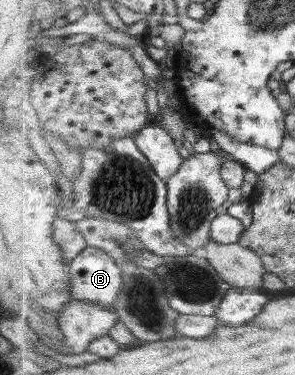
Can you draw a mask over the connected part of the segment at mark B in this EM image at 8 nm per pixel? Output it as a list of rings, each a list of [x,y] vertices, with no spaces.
[[[88,245],[71,263],[74,299],[100,303],[115,310],[115,300],[122,292],[122,271],[107,252]]]

